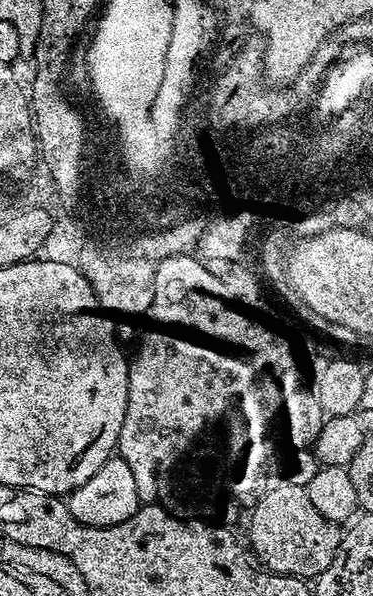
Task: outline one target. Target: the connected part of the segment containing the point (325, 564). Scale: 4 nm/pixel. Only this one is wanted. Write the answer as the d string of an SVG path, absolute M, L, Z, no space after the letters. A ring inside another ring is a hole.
M286 481L255 503L250 514L251 546L263 557L262 565L276 574L294 574L297 578L314 580L333 564L333 556L337 556L343 543L340 523L321 516L321 512L313 508L304 487Z

